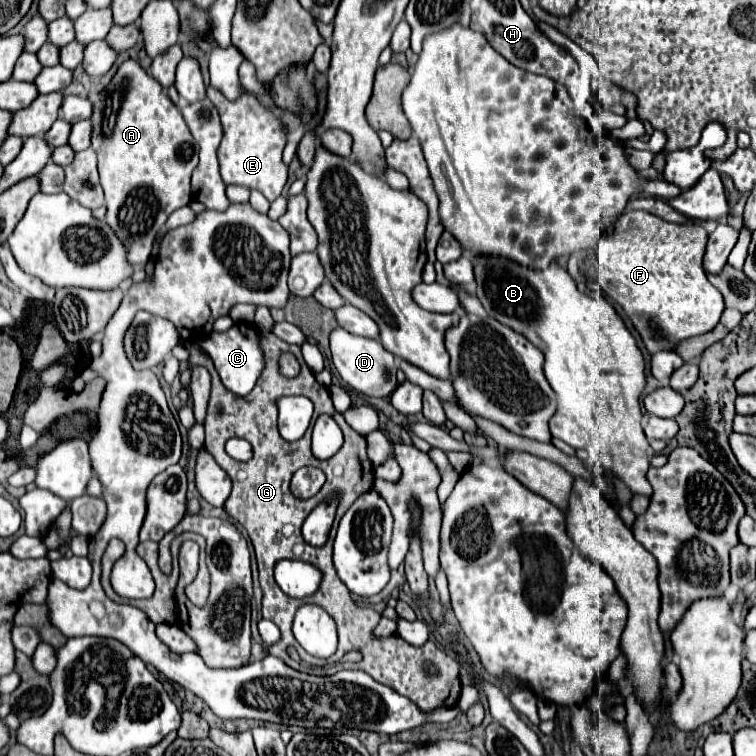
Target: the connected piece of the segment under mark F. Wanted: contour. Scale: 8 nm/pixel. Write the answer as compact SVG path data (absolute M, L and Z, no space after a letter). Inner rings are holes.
M626 211L618 219L616 229L610 235L602 235L598 247L594 249L592 265L595 266L589 271L595 273L594 279L604 294L618 303L630 317L650 353L672 349L680 339L708 333L718 325L724 311L724 299L716 287L710 285L704 273L706 243L708 233L702 225L678 225L668 223L648 211Z

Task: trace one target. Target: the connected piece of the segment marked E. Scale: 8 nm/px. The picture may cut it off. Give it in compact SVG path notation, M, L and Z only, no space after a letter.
M210 85L208 99L216 105L222 127L224 127L224 137L218 147L222 181L230 185L242 185L248 189L256 189L268 201L278 199L288 179L288 165L282 161L282 149L288 141L286 127L280 123L280 119L270 109L262 107L260 101L250 91L244 91L238 99L230 101L218 89Z

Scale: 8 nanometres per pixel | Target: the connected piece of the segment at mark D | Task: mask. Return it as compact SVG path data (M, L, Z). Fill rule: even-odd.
M336 327L330 333L330 351L332 351L332 363L338 369L340 377L350 385L352 389L370 395L370 397L386 397L396 387L396 361L394 355L384 349L384 345L376 339L358 337L342 327Z

